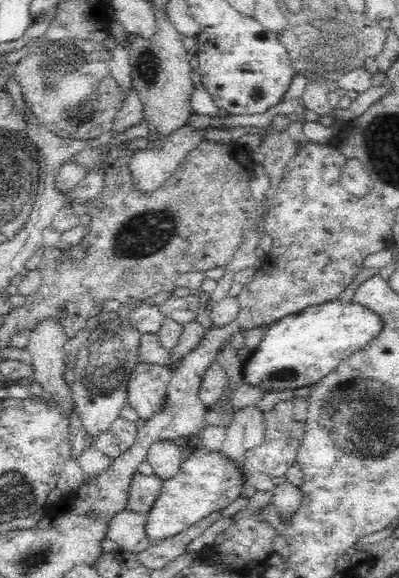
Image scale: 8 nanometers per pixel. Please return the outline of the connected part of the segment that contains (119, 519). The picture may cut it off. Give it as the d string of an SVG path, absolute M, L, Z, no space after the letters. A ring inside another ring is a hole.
M128 509L118 513L111 521L106 536L124 552L141 553L157 542L147 537L145 528L148 517Z

